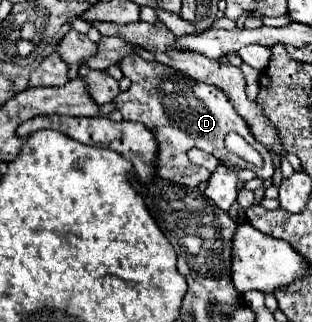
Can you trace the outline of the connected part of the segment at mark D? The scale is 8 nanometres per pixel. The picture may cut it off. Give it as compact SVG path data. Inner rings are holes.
M126 54L118 62L118 68L126 78L132 80L132 86L128 92L120 92L112 102L122 112L124 120L142 122L154 134L158 142L158 160L156 160L158 176L190 188L196 188L200 182L208 182L210 172L202 166L192 164L186 156L190 148L200 148L204 152L214 154L222 164L230 162L242 168L252 168L256 176L262 180L272 178L274 162L268 150L252 138L248 124L244 122L244 118L240 118L240 114L236 114L236 108L232 106L232 102L228 102L228 96L224 96L220 88L208 86L204 82L196 82L194 78L188 78L186 74L180 74L178 70L172 70L170 66L164 66L160 62L146 62L138 54ZM228 132L240 134L254 150L260 152L260 156L264 158L262 168L256 168L254 164L226 150L224 138Z

